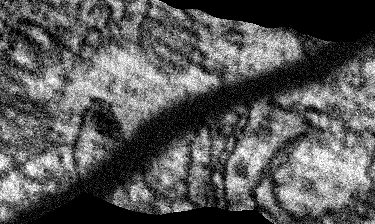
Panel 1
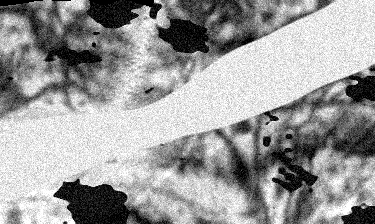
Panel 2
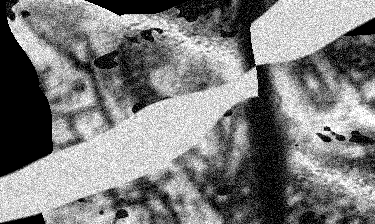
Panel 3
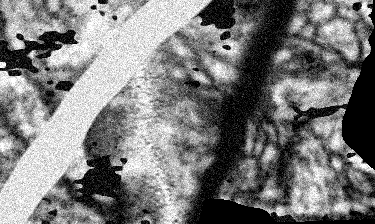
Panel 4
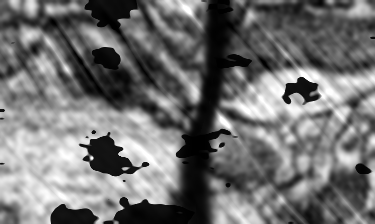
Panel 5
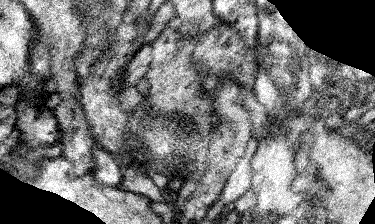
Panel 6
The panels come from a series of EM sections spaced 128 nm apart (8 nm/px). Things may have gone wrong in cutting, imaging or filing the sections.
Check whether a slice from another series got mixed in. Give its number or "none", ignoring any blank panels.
none

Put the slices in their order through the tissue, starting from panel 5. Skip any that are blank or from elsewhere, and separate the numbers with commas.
5, 6, 3, 4, 2, 1

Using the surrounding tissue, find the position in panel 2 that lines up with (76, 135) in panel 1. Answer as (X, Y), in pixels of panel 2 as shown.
(294, 127)

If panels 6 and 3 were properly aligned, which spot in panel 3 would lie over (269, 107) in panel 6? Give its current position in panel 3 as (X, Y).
(295, 95)

